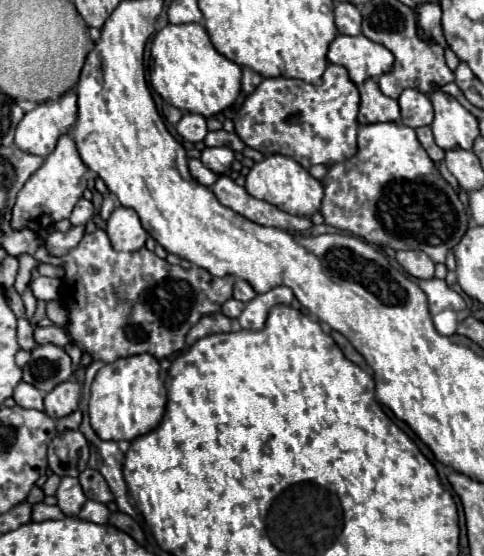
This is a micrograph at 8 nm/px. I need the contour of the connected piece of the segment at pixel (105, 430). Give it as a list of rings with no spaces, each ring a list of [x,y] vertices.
[[[150,354],[118,358],[98,370],[90,396],[90,424],[104,440],[134,440],[152,432],[164,416],[166,388],[160,380],[160,364]]]

